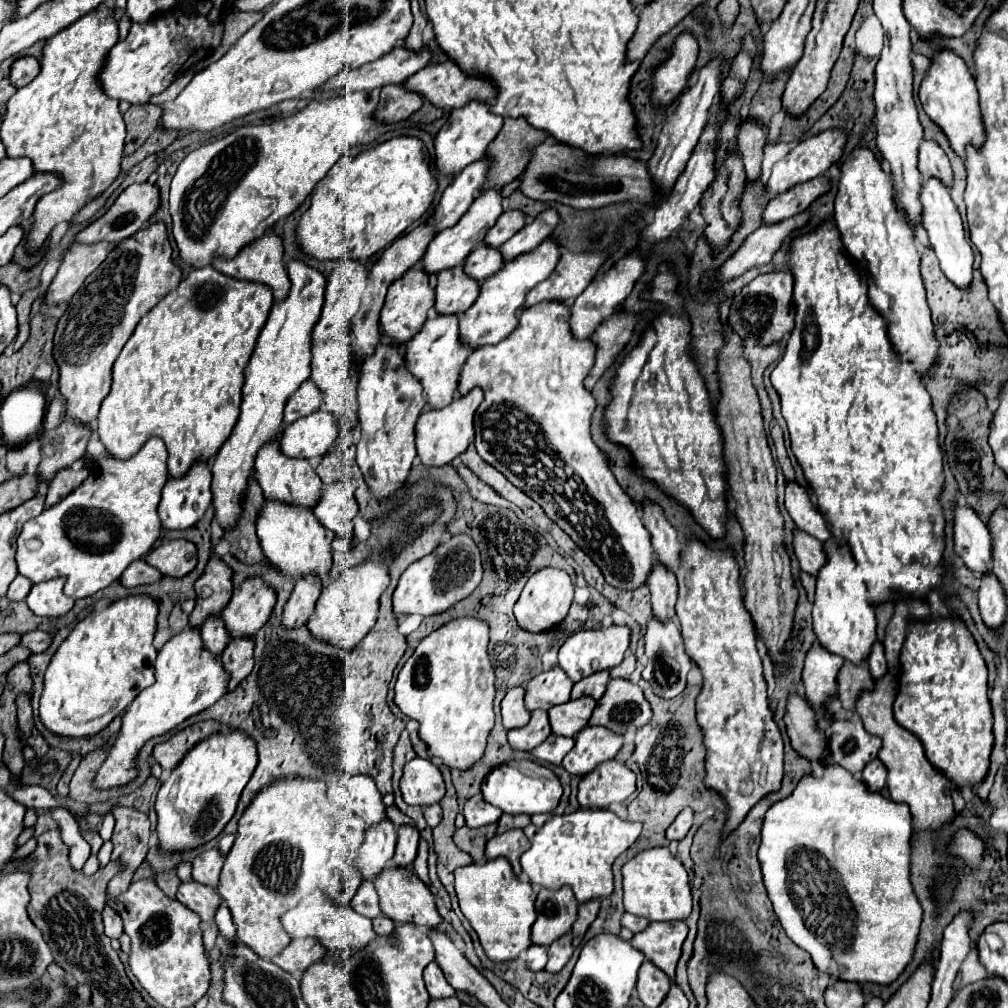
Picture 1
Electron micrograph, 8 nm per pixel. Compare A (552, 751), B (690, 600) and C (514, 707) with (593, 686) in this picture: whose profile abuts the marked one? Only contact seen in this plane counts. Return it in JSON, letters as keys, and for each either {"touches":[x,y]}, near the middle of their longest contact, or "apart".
{"A":"apart","B":"apart","C":"apart"}

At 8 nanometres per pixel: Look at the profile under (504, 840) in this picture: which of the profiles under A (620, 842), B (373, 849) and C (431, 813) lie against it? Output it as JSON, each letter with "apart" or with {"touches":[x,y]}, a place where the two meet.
{"A":{"touches":[527,848]},"B":"apart","C":"apart"}

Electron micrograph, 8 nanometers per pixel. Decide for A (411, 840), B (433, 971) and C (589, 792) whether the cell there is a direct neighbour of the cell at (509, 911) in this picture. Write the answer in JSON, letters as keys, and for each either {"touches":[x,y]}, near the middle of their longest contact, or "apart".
{"A":"apart","B":"apart","C":"apart"}

